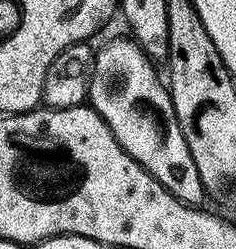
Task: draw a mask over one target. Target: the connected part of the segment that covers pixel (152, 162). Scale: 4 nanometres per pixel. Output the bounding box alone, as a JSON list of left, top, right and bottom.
[86,37,206,207]

